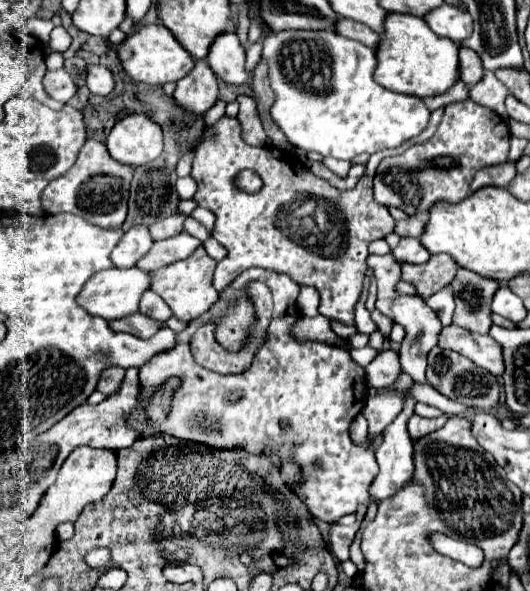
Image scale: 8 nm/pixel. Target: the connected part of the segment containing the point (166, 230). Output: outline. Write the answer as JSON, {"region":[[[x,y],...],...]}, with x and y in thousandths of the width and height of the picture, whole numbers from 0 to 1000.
{"region":[[[330,360],[330,364],[315,367],[315,371],[304,371],[300,377],[281,384],[285,404],[289,408],[304,408],[304,404],[319,404],[319,401],[338,398],[345,391],[345,374],[349,374],[345,360]]]}

